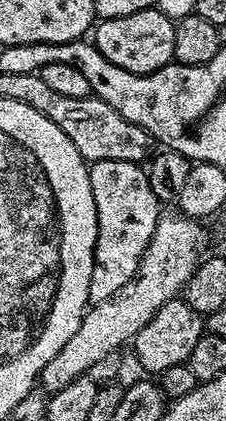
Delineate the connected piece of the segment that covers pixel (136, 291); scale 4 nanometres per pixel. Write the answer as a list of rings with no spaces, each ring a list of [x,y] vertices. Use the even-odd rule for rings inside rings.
[[[173,212],[165,213],[154,228],[154,236],[150,236],[150,244],[138,264],[131,280],[114,296],[106,300],[95,303],[91,308],[84,311],[82,324],[78,324],[78,332],[70,336],[62,349],[58,351],[58,356],[42,368],[38,382],[45,395],[51,396],[70,380],[78,380],[85,377],[98,360],[117,353],[121,348],[127,347],[146,324],[150,324],[150,319],[162,304],[166,304],[172,298],[177,297],[183,291],[187,282],[192,279],[194,272],[199,268],[204,250],[204,230],[199,221],[195,218],[188,218],[185,214]]]

